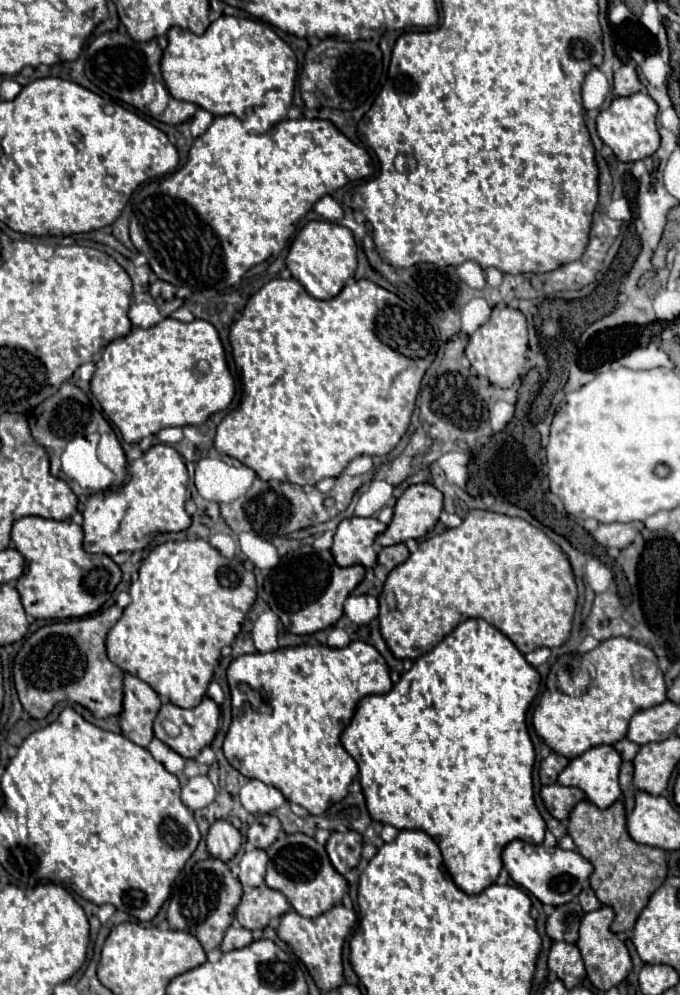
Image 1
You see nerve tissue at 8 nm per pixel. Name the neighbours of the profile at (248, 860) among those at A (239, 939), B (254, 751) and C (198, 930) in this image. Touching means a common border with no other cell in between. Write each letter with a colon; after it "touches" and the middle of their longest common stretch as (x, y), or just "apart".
A: apart
B: apart
C: touches (239, 881)

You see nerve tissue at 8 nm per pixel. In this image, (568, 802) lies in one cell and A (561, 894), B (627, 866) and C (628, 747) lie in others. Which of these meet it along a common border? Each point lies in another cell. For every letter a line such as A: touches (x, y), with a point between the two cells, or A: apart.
A: apart
B: touches (572, 809)
C: apart

